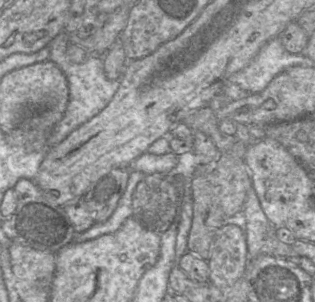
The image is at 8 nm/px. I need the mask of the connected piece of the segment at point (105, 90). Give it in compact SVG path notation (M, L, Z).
M62 31L48 45L50 48L49 60L55 62L66 76L69 86L69 98L63 118L55 125L50 134L48 145L53 146L64 140L72 131L99 114L112 100L120 86L120 78L110 80L104 72L103 56L89 53L83 64L72 62L67 56L67 47L70 44L69 33Z

